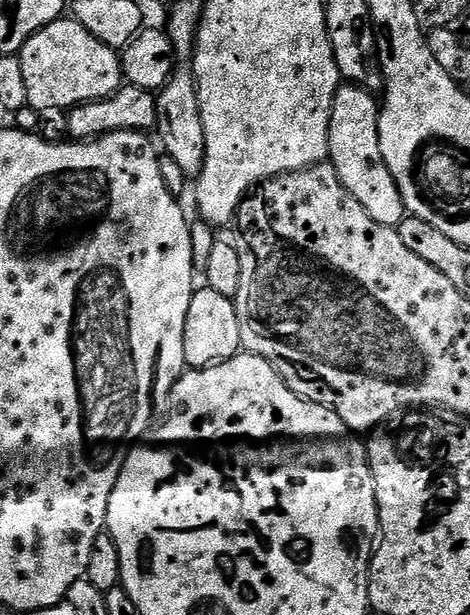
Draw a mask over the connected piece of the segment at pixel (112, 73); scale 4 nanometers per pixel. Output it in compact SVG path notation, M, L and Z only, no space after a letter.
M61 18L38 30L38 34L34 34L30 42L26 42L18 55L26 81L28 108L31 111L52 112L55 108L71 110L79 104L89 104L113 96L122 87L122 60L117 49L98 42L98 38L94 38L94 34L87 32L74 18Z

